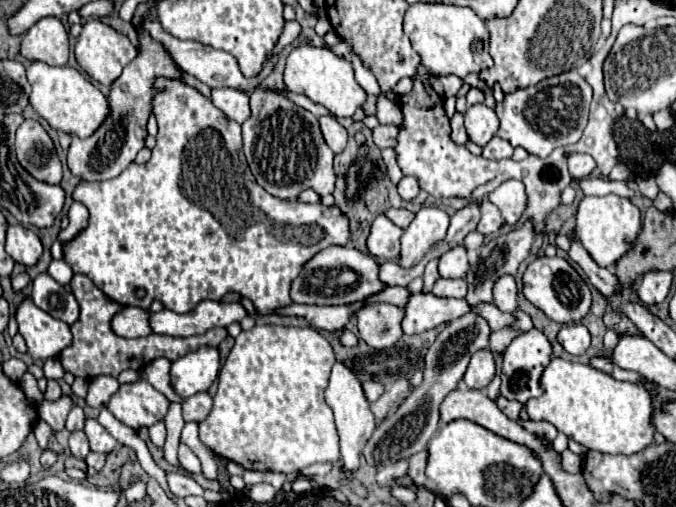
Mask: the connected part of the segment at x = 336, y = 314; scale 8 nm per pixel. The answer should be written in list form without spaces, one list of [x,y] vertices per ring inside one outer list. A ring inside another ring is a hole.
[[[292,303],[288,307],[282,307],[278,313],[304,317],[316,329],[340,331],[348,323],[350,315],[360,309],[360,305],[362,303],[348,305],[348,307],[318,307],[318,305],[298,305],[298,303]]]

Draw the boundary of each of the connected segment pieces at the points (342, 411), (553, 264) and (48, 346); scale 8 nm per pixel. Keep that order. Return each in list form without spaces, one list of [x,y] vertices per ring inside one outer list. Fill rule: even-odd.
[[[336,363],[330,375],[330,385],[326,389],[326,405],[334,411],[334,419],[336,419],[336,429],[340,435],[340,453],[342,453],[342,461],[346,465],[346,469],[356,471],[360,467],[360,455],[364,445],[368,443],[372,431],[374,431],[374,415],[370,411],[368,401],[364,399],[364,391],[360,381],[356,379],[356,375],[344,367],[342,363]]]
[[[538,257],[534,259],[526,271],[524,271],[524,297],[540,307],[552,321],[556,323],[568,323],[568,321],[580,321],[590,311],[590,289],[582,281],[582,277],[574,271],[574,267],[562,259],[562,257]]]
[[[30,299],[22,301],[16,311],[20,333],[26,339],[28,355],[38,361],[58,357],[62,349],[72,345],[70,325],[54,319],[46,311],[40,311]]]

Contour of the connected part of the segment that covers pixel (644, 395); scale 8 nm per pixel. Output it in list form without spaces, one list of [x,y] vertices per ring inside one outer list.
[[[554,357],[542,371],[540,387],[544,389],[544,395],[526,403],[530,419],[552,423],[560,433],[586,449],[632,455],[652,443],[652,397],[642,385],[616,381],[590,365]]]

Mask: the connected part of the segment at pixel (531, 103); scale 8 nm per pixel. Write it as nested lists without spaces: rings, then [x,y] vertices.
[[[566,71],[556,77],[542,79],[540,83],[504,93],[504,101],[496,103],[496,115],[500,119],[498,137],[512,143],[512,147],[524,147],[536,157],[548,157],[554,149],[572,145],[582,137],[588,123],[588,107],[592,101],[592,87],[576,71]]]

